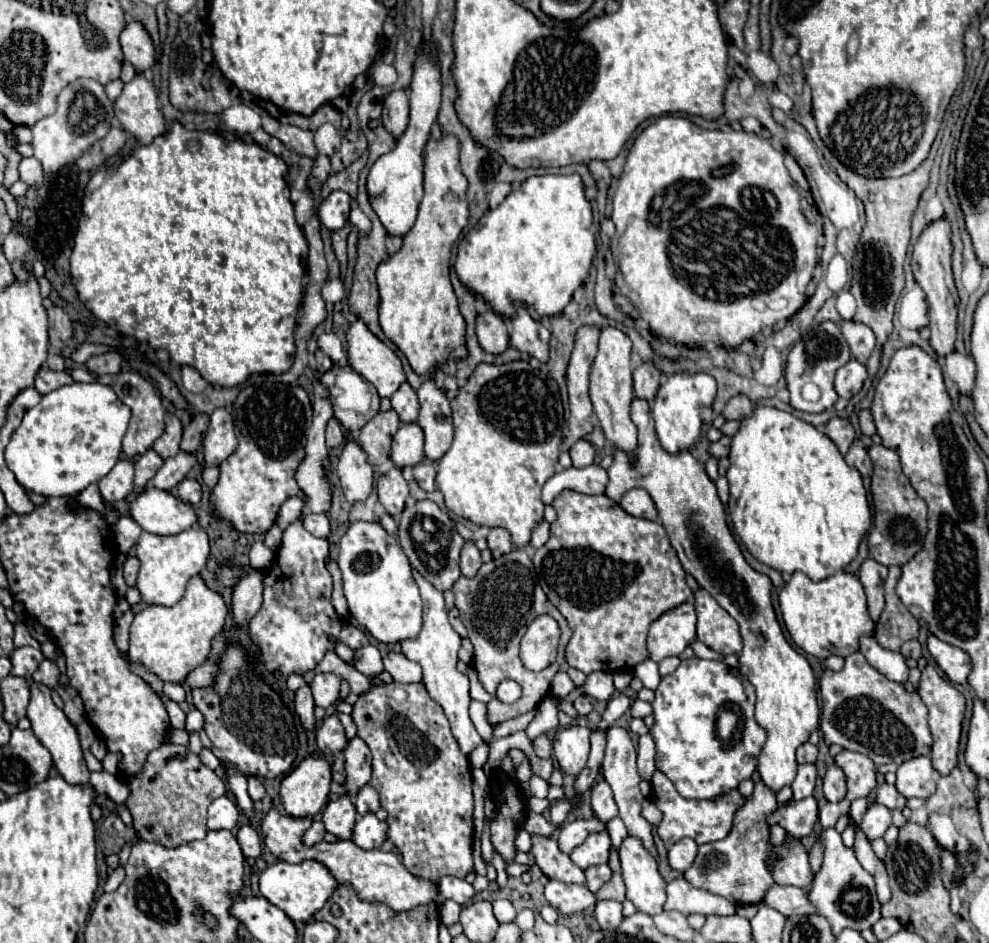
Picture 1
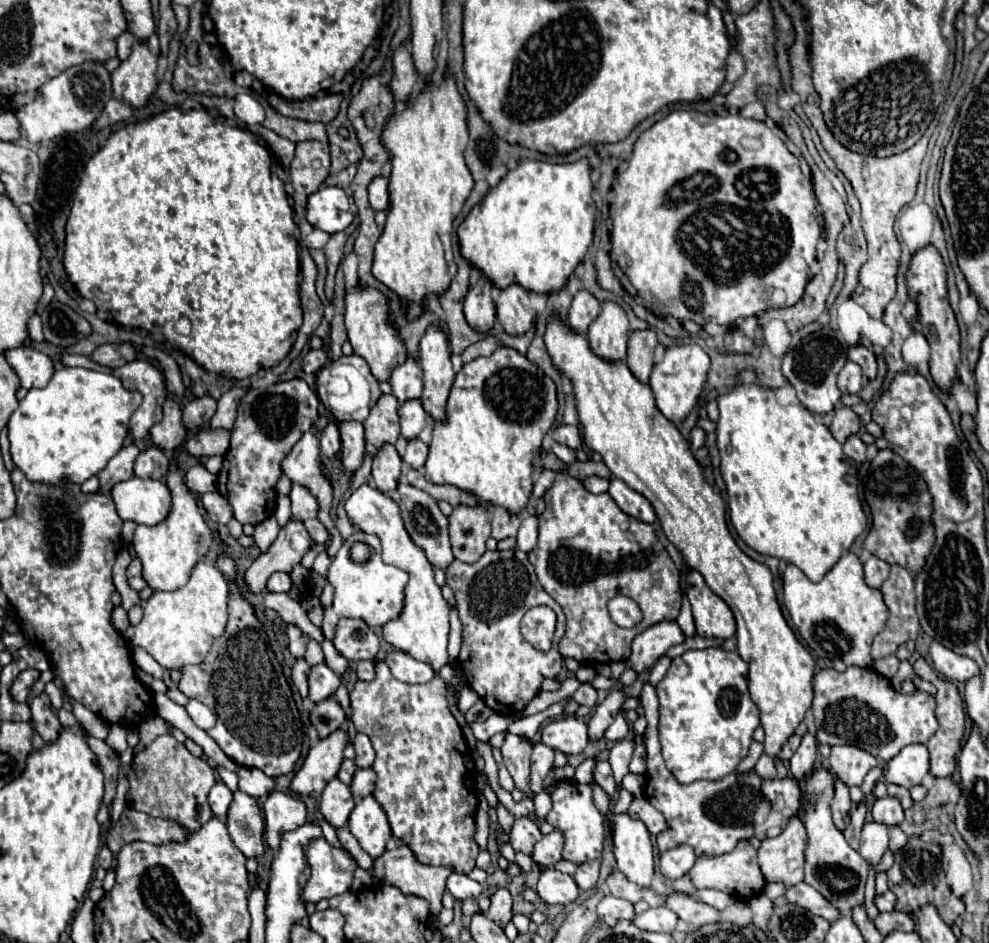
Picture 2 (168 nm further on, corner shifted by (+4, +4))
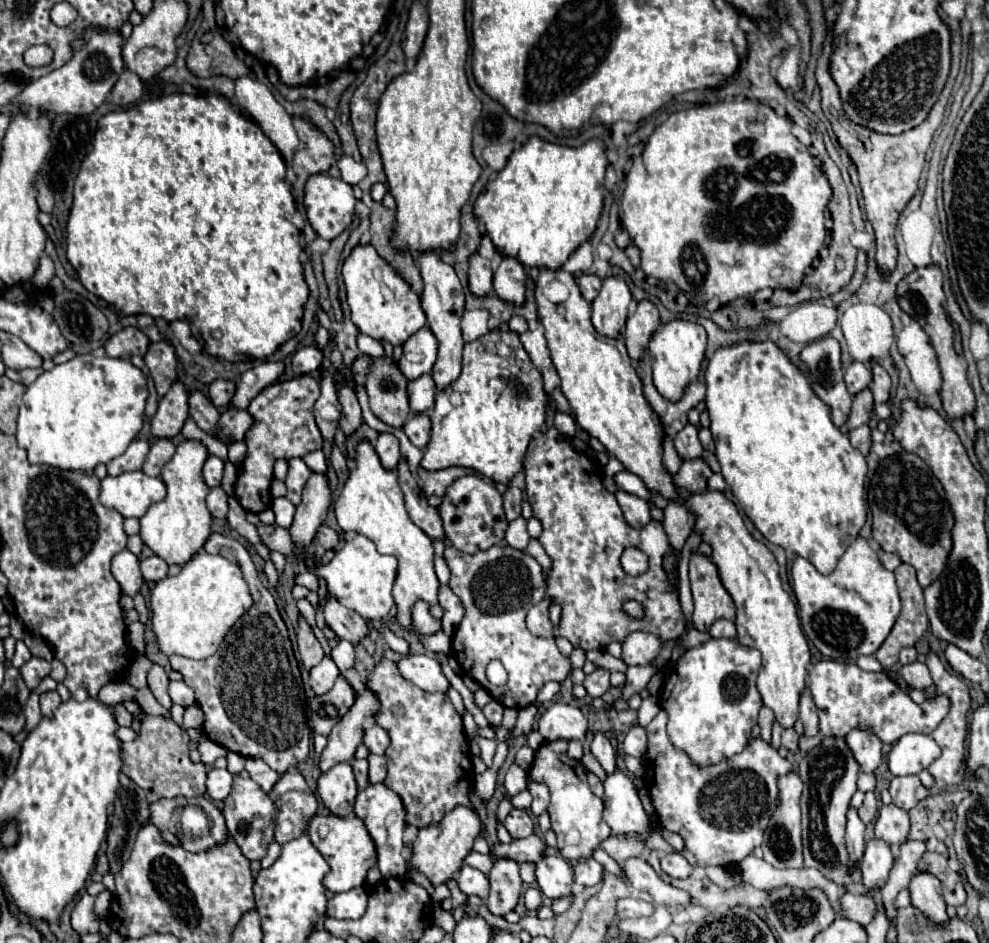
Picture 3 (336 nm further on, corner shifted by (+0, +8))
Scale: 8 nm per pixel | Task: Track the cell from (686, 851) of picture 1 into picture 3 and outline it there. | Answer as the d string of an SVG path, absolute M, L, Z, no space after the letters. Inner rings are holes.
M667 853L661 859L661 869L669 875L669 877L677 877L677 879L685 879L691 875L693 865L679 853Z

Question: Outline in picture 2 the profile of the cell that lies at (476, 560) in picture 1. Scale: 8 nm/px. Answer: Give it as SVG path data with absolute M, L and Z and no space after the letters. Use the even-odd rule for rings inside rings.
M457 505L447 519L455 559L463 563L475 563L487 551L485 543L491 537L487 509L483 505Z

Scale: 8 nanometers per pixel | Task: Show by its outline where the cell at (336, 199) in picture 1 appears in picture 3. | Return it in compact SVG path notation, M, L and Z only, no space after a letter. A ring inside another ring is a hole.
M325 173L313 175L305 185L305 211L315 233L331 241L353 221L353 187Z

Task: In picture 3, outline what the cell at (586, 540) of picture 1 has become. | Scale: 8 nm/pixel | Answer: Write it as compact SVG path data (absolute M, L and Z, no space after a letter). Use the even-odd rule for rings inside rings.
M551 427L549 431L537 435L527 449L525 457L525 481L527 481L527 497L533 505L535 517L541 519L543 533L539 537L539 543L543 545L545 553L551 557L551 569L545 577L546 596L541 603L531 607L526 616L528 630L537 637L565 637L573 643L573 647L579 647L583 651L589 649L605 649L609 643L617 641L623 643L629 633L633 631L647 631L655 633L665 641L675 641L685 633L685 617L681 613L679 605L679 589L671 583L671 577L667 569L663 567L665 555L669 555L673 549L669 545L667 533L659 521L653 521L645 525L643 529L633 529L625 517L623 511L615 499L613 493L609 493L601 483L601 469L597 463L589 459L589 455L579 453L571 449L571 445L561 439L559 431ZM625 547L637 547L649 557L649 569L643 575L631 577L623 571L619 559ZM625 599L637 599L645 607L643 619L631 619L621 611L621 603ZM552 601L557 601L563 609L561 625L554 626L549 616L549 606Z

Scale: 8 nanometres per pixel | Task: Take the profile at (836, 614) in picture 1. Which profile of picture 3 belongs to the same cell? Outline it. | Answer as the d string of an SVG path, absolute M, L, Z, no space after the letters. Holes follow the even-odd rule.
M861 537L847 547L829 577L821 575L803 557L797 557L793 563L791 577L799 619L807 639L825 657L835 661L855 661L859 655L873 655L889 635L901 611L895 575L881 567L877 553Z

